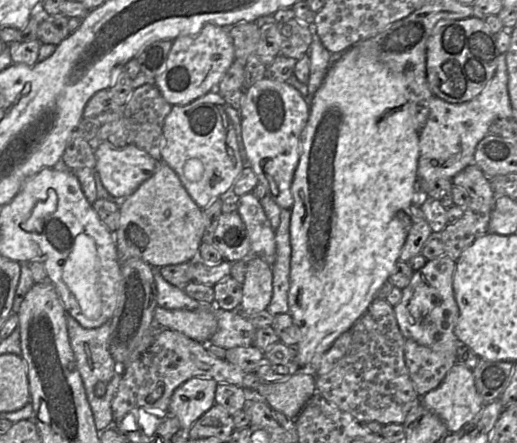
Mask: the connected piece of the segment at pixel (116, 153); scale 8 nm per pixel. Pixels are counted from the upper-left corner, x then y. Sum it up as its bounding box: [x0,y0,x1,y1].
[94,143,160,201]

